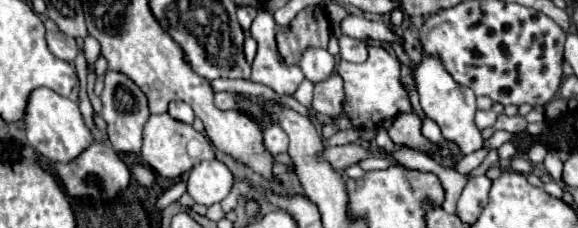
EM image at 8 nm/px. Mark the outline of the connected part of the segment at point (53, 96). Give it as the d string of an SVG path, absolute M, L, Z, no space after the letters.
M36 89L30 95L28 107L26 107L26 117L24 117L24 125L26 125L26 139L28 143L42 153L46 159L50 161L58 161L58 163L70 163L74 161L82 151L86 151L94 137L88 129L88 125L84 123L78 103L70 101L68 97L62 97L58 93L54 93L52 89Z

